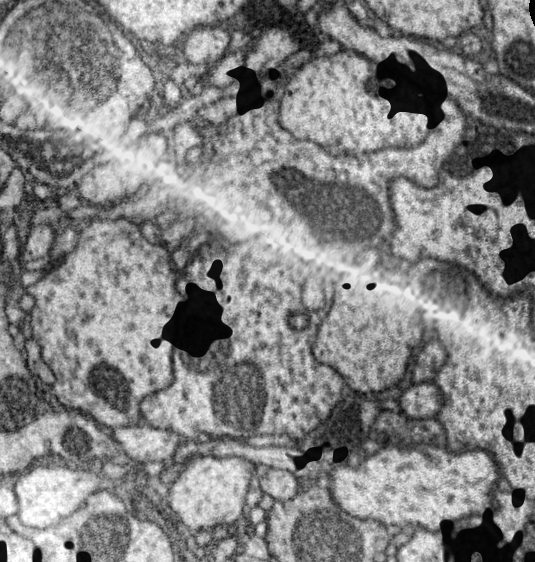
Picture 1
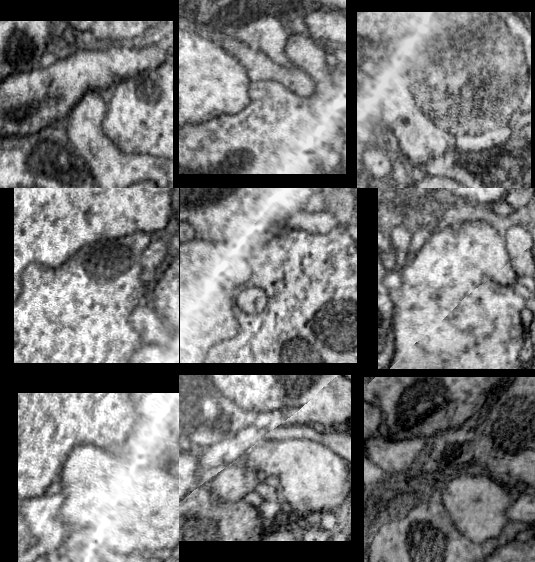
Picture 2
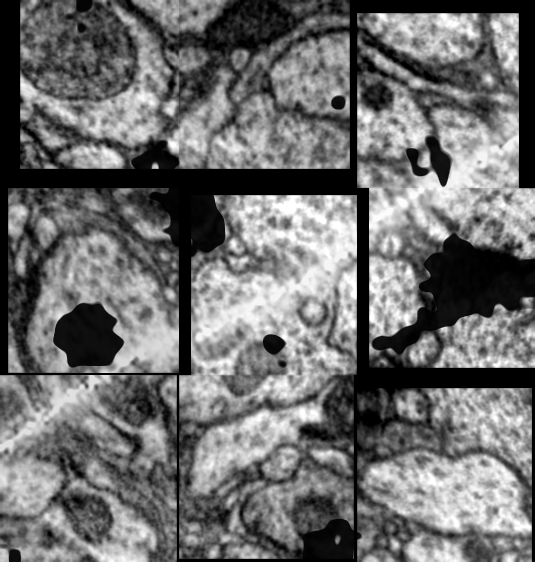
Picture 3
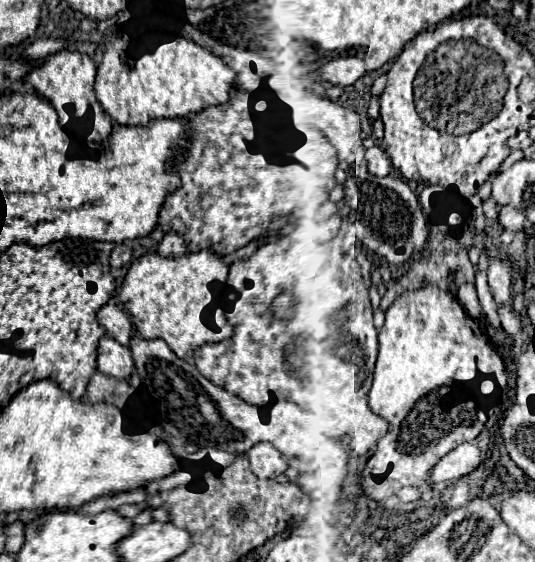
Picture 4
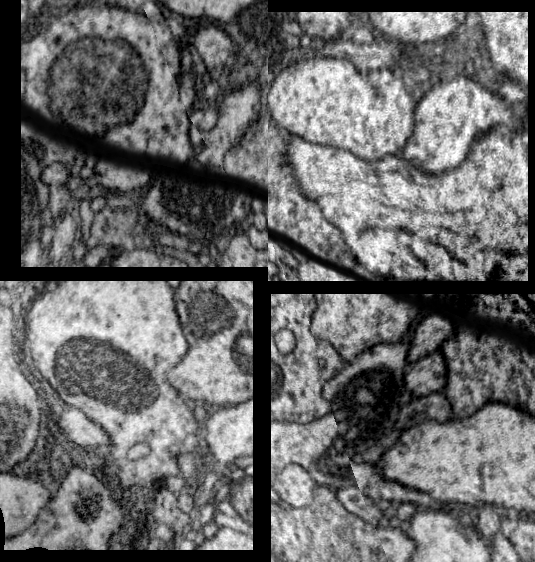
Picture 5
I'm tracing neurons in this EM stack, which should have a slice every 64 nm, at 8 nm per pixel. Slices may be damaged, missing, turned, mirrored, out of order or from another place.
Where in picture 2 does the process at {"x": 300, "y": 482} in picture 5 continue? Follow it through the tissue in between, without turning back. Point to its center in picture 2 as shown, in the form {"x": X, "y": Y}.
{"x": 231, "y": 484}

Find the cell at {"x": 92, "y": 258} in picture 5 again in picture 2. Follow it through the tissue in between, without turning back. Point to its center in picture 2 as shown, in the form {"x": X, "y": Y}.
{"x": 518, "y": 242}

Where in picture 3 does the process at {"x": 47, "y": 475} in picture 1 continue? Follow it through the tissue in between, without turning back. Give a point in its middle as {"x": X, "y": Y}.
{"x": 21, "y": 490}

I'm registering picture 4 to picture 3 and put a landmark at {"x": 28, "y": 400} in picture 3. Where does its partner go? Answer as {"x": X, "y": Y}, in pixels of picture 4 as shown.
{"x": 508, "y": 420}

